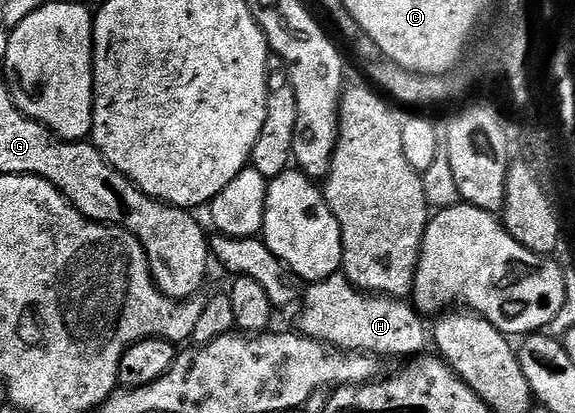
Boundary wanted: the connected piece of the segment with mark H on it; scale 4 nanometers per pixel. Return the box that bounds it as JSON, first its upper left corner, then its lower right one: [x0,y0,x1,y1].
[300,273,429,359]

